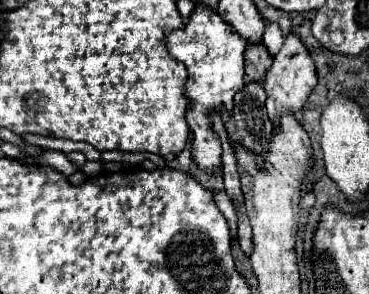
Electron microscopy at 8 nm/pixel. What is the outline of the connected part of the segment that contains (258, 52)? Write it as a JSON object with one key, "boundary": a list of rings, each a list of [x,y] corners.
{"boundary":[[[263,43],[247,45],[245,49],[245,83],[261,81],[265,71],[269,69],[271,55]]]}

